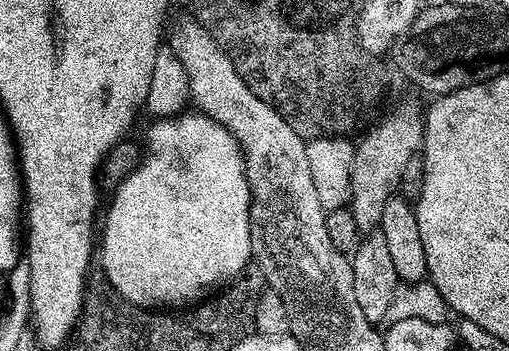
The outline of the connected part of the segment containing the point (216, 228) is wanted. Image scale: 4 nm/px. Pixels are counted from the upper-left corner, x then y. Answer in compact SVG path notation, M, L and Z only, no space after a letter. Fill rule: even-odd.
M201 111L186 112L160 117L147 124L146 137L150 141L150 154L152 155L150 161L146 161L146 165L142 165L142 169L138 169L138 173L134 173L134 177L130 177L130 181L126 181L126 189L122 189L122 193L116 193L106 211L108 231L105 234L106 242L104 242L106 249L102 254L107 260L108 275L122 288L123 295L134 297L134 301L167 301L169 305L178 305L178 301L200 299L211 292L209 289L213 285L225 286L251 264L250 253L252 257L252 250L256 245L255 238L252 236L252 194L250 186L247 184L244 154L240 144L230 130L218 121L214 121L209 114Z

